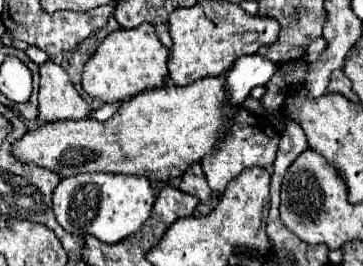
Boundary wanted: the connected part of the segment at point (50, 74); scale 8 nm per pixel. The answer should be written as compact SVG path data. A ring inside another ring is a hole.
M47 61L39 69L39 119L45 123L53 121L79 121L89 119L93 109L73 87L67 71L53 61Z

